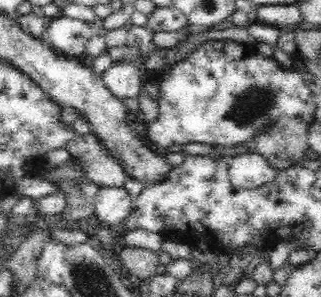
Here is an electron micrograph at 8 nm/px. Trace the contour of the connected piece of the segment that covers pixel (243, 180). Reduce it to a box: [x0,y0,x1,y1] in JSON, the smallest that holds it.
[221,152,278,189]

